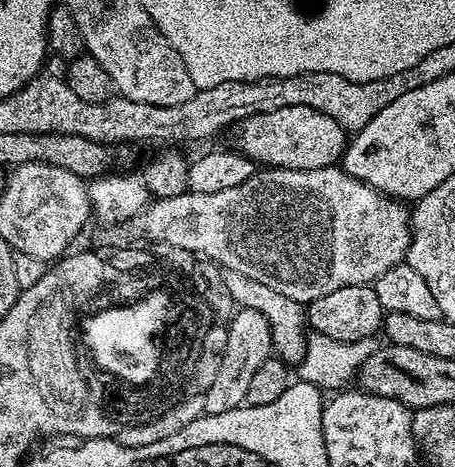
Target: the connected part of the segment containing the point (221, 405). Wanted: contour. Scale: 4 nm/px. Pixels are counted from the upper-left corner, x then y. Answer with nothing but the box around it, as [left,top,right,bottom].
[203,308,272,414]

